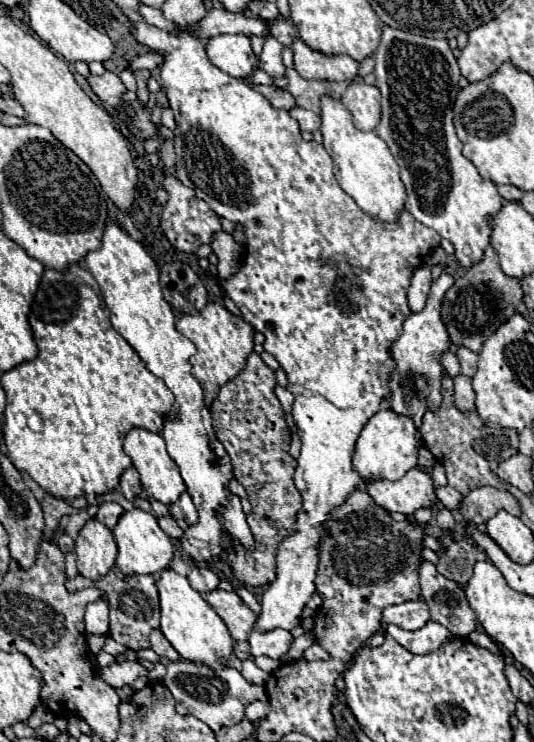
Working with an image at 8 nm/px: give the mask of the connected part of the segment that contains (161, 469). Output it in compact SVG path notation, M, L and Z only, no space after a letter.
M131 429L125 435L123 447L125 447L125 453L133 459L133 467L139 471L143 489L149 495L149 499L155 499L163 505L171 505L181 497L181 493L185 493L185 481L181 479L181 473L179 473L175 461L169 457L169 453L165 449L165 441L159 433L151 433L145 429Z

